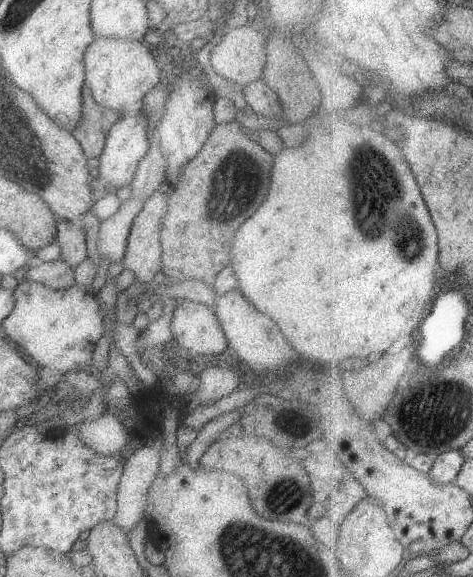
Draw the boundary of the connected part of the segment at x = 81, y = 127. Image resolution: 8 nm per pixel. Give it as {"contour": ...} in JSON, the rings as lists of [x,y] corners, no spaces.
{"contour":[[[82,86],[82,118],[72,128],[72,136],[81,147],[86,159],[99,158],[103,152],[106,132],[117,122],[118,113],[101,109],[90,94],[88,88]]]}

